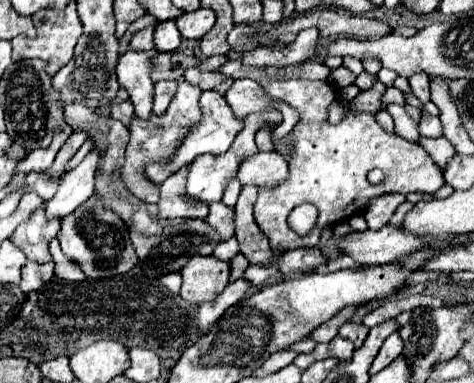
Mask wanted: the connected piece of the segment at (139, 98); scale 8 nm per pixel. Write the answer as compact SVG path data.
M127 50L117 62L119 84L129 92L135 106L135 116L147 120L153 112L153 80L151 80L151 52Z

